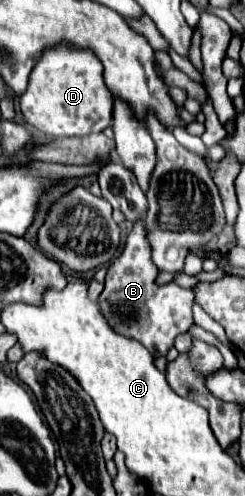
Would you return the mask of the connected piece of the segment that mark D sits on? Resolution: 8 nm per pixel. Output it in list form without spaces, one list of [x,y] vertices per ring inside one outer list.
[[[61,42],[57,46],[51,46],[41,54],[37,64],[31,70],[27,90],[19,96],[19,108],[23,112],[23,118],[27,124],[33,124],[33,128],[53,136],[85,136],[89,132],[103,132],[111,124],[113,114],[113,94],[109,94],[109,88],[103,80],[103,66],[97,62],[95,54],[91,50],[79,50],[77,46],[71,46],[69,42]]]

